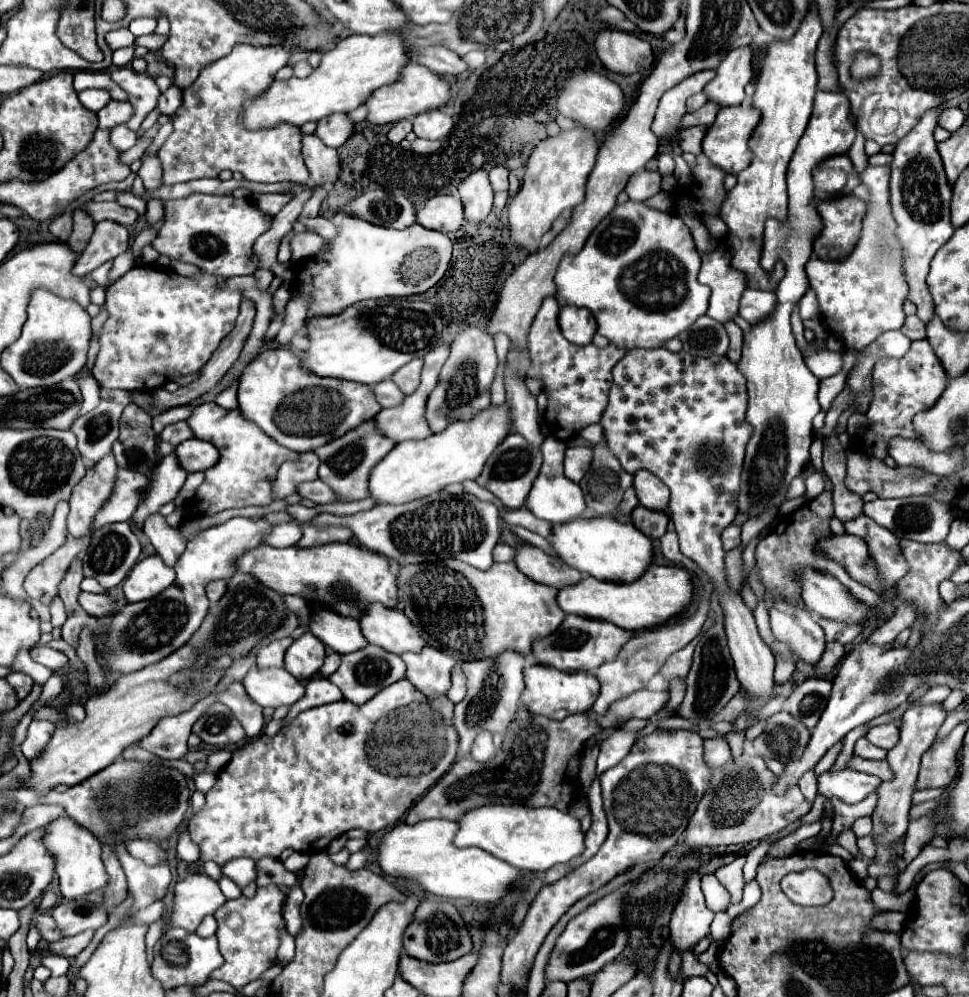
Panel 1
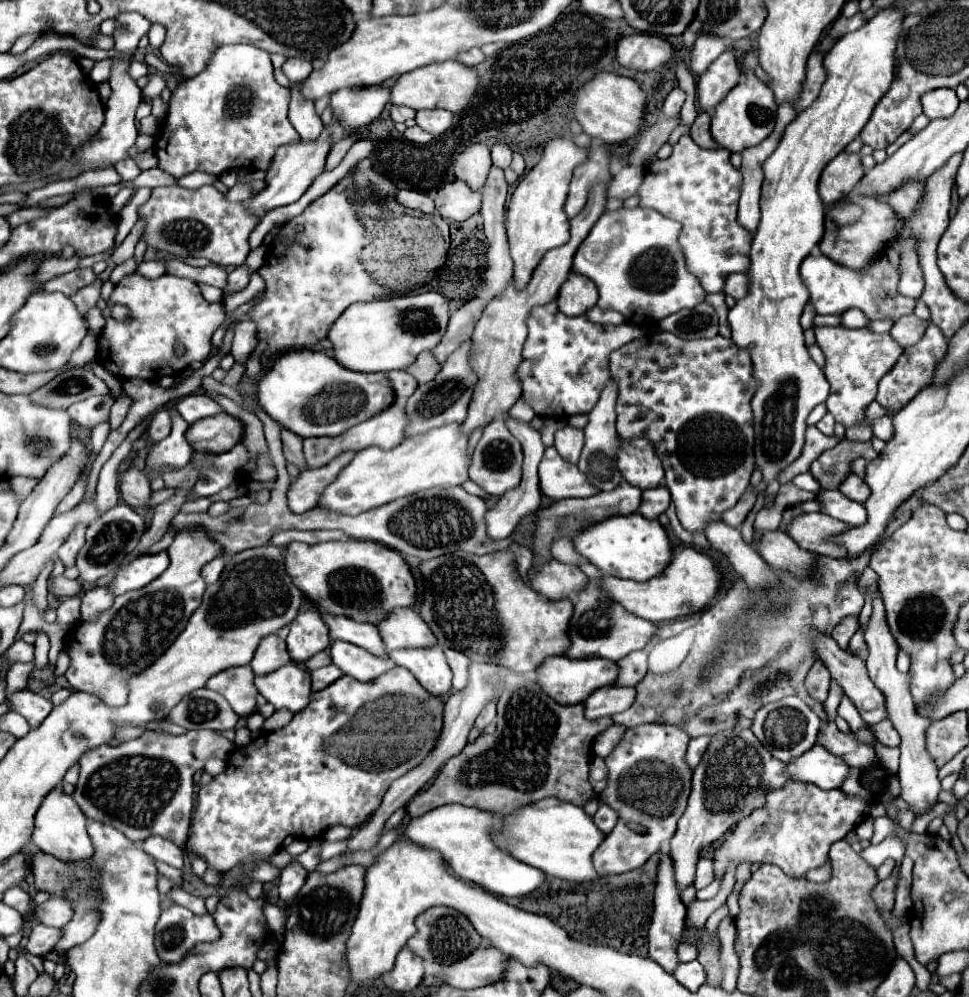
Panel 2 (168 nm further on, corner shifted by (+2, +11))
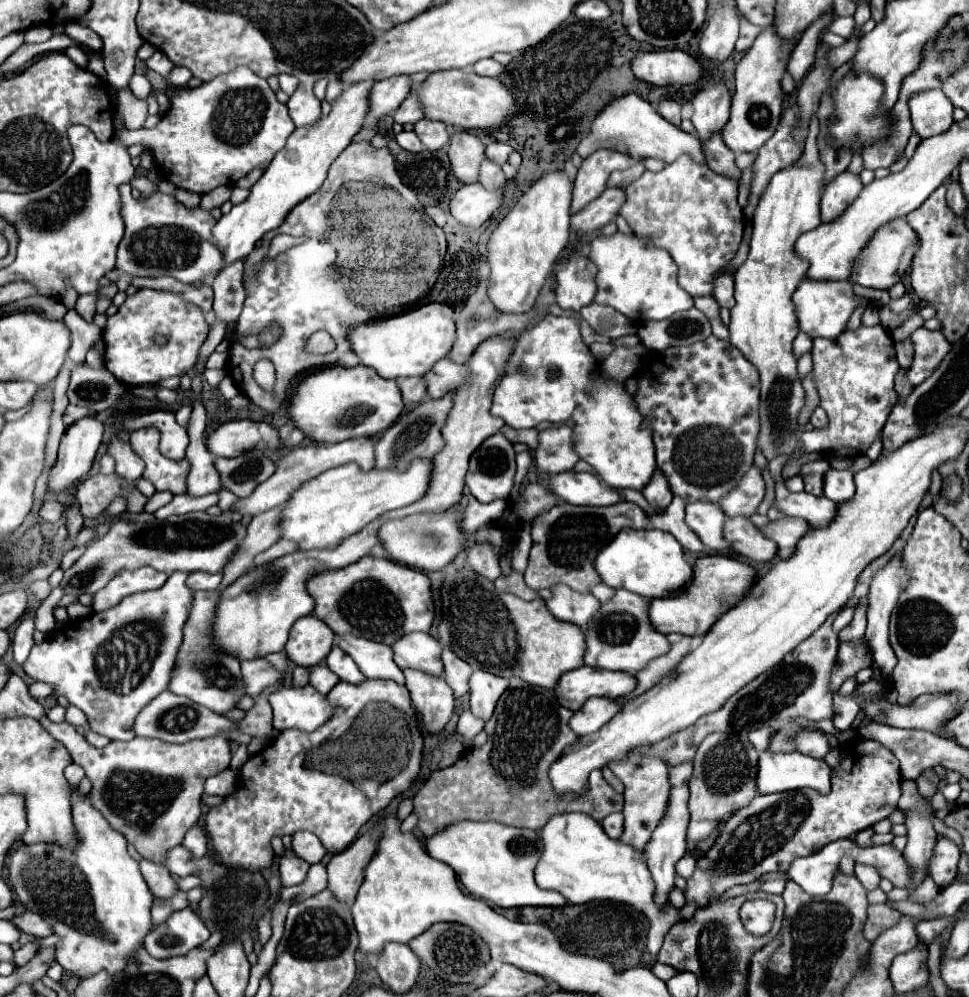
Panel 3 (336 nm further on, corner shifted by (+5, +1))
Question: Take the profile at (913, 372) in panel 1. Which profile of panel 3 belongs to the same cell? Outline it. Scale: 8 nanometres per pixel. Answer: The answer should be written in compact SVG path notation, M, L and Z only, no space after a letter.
M918 328L912 336L914 342L914 360L912 366L906 370L906 378L912 386L924 382L952 348L952 344L942 336L942 332L930 332L926 328Z

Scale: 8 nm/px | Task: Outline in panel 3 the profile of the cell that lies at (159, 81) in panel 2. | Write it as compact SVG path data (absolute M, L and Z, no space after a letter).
M128 88L117 91L117 100L117 110L120 112L120 116L124 116L126 128L128 130L142 128L144 126L144 120L146 120L148 102L136 98Z

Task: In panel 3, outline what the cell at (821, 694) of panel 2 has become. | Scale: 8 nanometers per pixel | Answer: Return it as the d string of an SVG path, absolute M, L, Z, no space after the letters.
M858 640L858 644L840 644L836 664L828 682L830 692L836 692L844 680L856 676L856 672L864 666L870 666L870 656L864 640Z

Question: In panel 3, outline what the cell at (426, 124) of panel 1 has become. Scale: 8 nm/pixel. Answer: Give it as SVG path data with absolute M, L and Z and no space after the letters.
M422 118L414 124L414 132L418 134L424 148L432 150L432 152L440 150L450 138L444 122L434 122L434 120L426 120L426 118Z

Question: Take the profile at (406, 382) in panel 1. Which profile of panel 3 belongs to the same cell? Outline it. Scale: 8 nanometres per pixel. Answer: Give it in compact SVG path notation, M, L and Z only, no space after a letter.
M442 358L434 364L432 370L424 374L428 396L440 398L450 390L456 390L460 386L460 380L464 380L464 366L450 362L448 358Z

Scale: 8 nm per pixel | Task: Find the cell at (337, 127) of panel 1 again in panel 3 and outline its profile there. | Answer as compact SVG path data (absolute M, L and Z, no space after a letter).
M396 76L392 80L382 80L372 86L368 96L368 118L384 118L392 114L402 100L410 94L412 84L408 76Z

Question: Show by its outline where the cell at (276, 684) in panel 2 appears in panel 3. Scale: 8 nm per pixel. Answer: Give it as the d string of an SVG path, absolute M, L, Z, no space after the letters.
M284 682L268 696L268 702L274 710L276 730L298 728L304 732L312 732L322 726L332 714L326 698L320 696L320 692L316 692L312 686L298 688Z

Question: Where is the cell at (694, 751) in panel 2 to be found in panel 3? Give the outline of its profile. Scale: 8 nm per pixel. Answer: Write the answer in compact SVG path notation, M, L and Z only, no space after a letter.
M682 762L682 764L670 768L672 790L670 790L668 812L662 818L660 826L654 830L652 840L646 846L646 864L648 864L648 870L652 872L652 878L654 878L654 884L656 884L654 904L660 906L660 908L670 906L670 892L674 888L674 878L676 878L676 868L674 866L686 854L684 852L684 836L686 836L686 826L688 826L688 808L686 808L686 802L688 802L688 780L692 778L692 770L694 770L692 762Z

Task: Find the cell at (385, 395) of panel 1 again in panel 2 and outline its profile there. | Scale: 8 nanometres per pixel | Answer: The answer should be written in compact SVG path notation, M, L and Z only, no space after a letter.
M393 370L393 372L389 372L389 378L391 378L393 390L395 390L397 402L405 402L417 388L415 378L411 378L411 374L407 374L405 370Z

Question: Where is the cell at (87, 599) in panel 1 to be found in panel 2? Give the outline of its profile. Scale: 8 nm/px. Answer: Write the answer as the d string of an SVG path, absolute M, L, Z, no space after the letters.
M55 576L47 580L47 590L53 592L55 596L77 596L81 594L83 586L79 580L69 580L65 576Z

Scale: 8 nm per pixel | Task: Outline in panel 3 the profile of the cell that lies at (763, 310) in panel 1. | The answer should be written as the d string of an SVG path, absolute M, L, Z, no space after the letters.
M722 274L714 280L714 292L712 296L718 300L720 306L732 308L734 304L734 278L730 274Z

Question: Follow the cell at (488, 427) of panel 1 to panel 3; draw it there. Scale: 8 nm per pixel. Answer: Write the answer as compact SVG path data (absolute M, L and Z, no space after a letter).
M416 458L406 470L372 468L370 472L364 472L356 462L332 468L290 496L282 516L282 538L298 542L300 550L332 548L342 538L360 532L384 512L410 506L412 502L420 500L428 492L432 468L430 458Z

